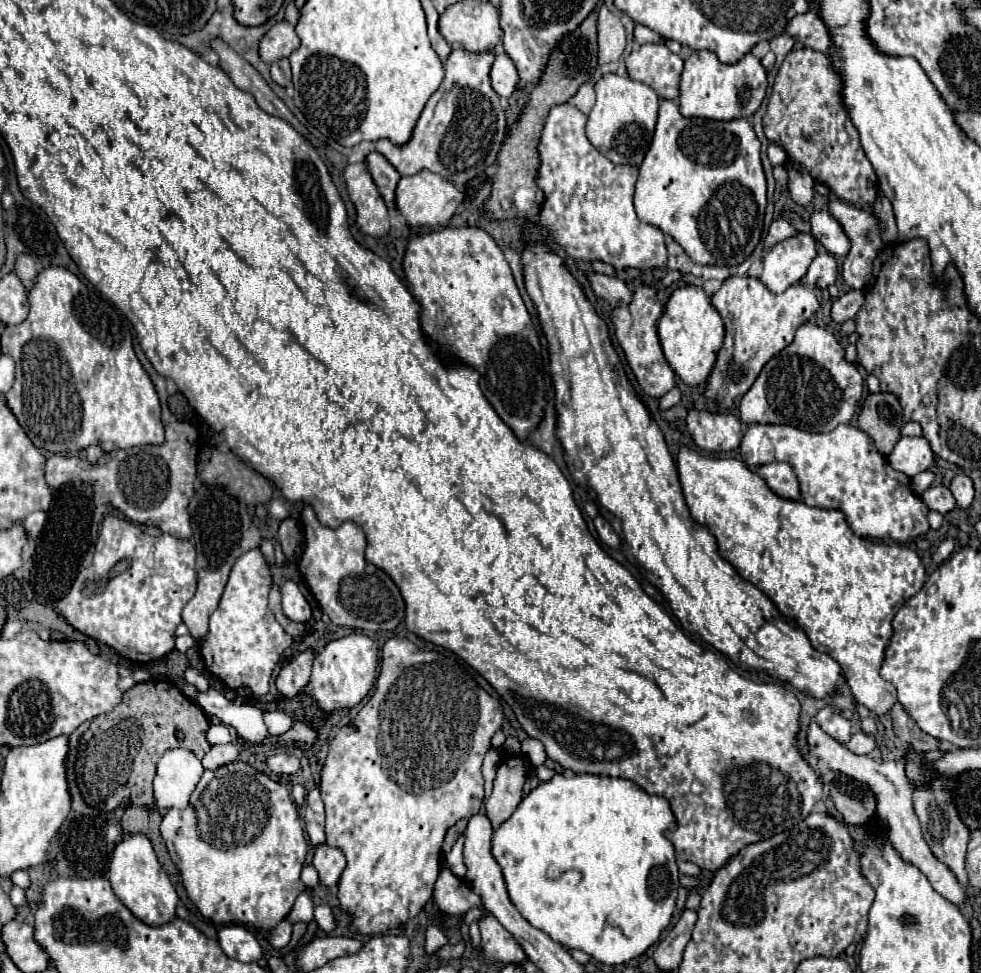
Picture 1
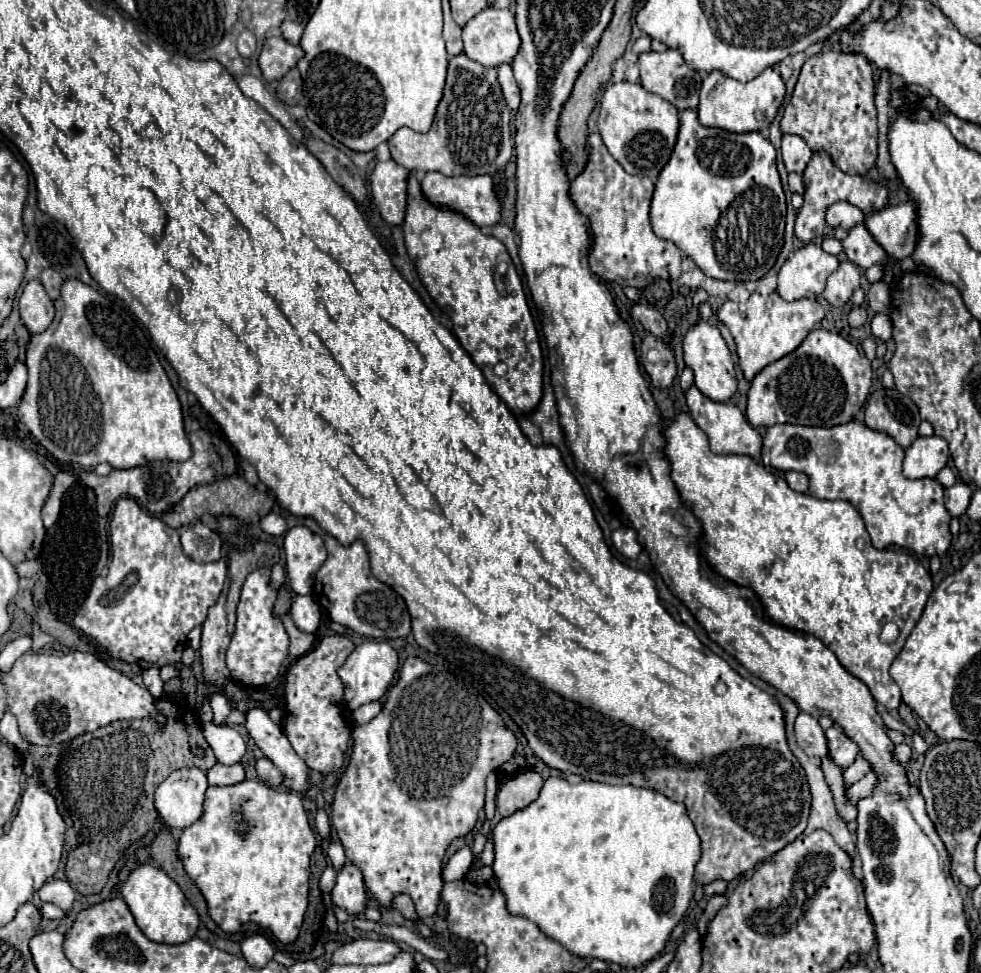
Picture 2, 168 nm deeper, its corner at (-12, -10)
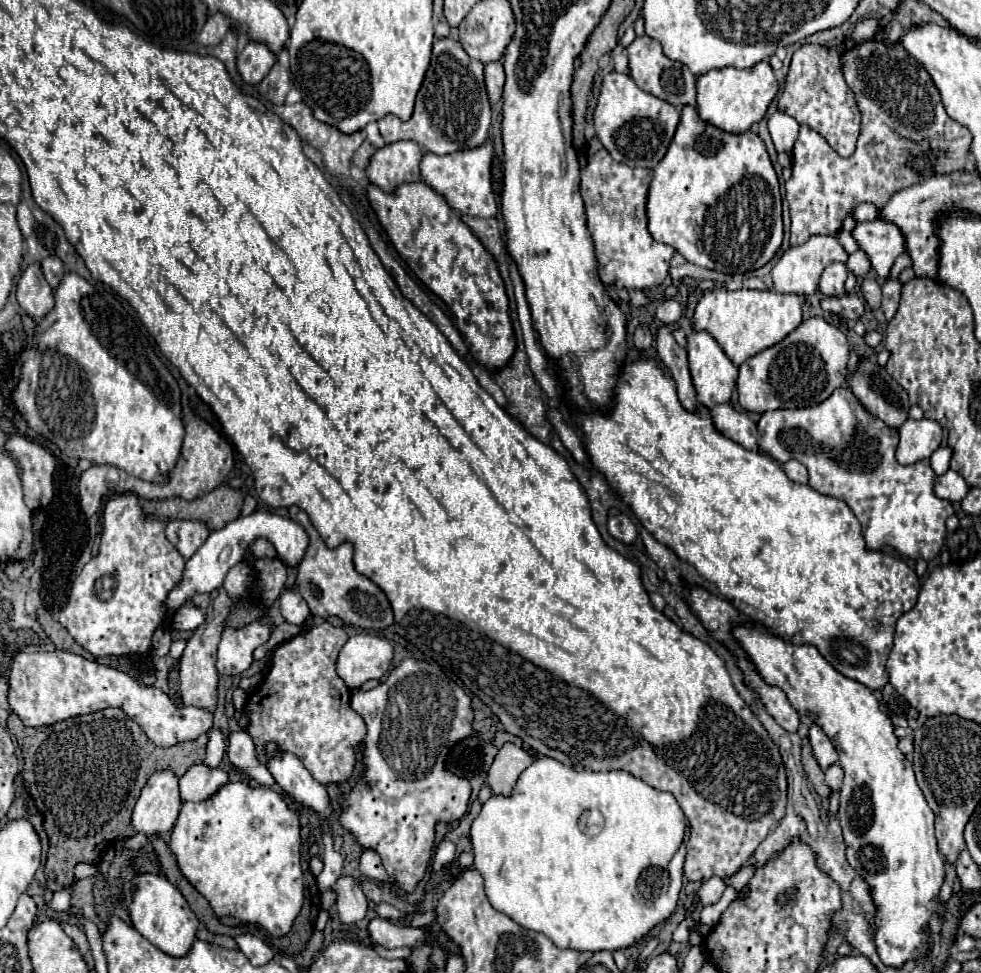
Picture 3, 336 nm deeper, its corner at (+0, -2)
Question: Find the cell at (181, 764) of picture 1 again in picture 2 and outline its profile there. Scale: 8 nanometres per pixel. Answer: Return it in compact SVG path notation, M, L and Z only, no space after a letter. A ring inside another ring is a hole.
M180 768L172 772L154 792L158 816L170 830L184 830L202 816L202 802L208 788L200 768Z

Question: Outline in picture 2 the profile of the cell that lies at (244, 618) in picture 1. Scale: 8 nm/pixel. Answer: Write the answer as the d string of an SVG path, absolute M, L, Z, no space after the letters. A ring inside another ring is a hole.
M258 568L252 574L248 574L238 604L236 632L226 652L228 670L232 674L232 680L238 684L244 686L270 684L276 678L282 660L288 656L288 634L284 630L284 624L270 612L274 602L276 590L270 586L270 568Z

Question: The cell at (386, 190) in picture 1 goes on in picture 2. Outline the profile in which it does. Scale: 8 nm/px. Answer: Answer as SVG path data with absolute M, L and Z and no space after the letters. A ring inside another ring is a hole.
M414 174L408 178L408 186L410 194L402 230L422 284L430 290L436 304L444 306L454 324L456 338L506 406L514 412L534 410L542 398L542 352L522 284L514 276L516 270L506 246L494 236L482 234L468 218L456 214L456 210L432 206L424 198ZM500 262L508 264L510 284L506 288L510 296L500 296L494 286L494 272Z

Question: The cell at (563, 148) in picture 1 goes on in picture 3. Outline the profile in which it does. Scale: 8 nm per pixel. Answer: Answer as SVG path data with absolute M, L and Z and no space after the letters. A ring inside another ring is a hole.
M594 136L588 150L578 156L580 162L580 194L586 204L588 230L594 240L598 274L604 284L626 290L648 290L660 286L668 276L668 264L674 248L656 242L646 228L646 194L650 186L650 170L628 168L614 162L608 150ZM642 206L642 214L638 214Z

